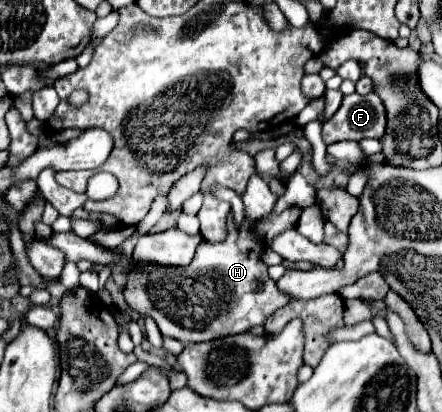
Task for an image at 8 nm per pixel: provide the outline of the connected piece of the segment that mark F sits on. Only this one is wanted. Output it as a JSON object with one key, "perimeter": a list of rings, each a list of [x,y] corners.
{"perimeter":[[[370,92],[370,96],[350,94],[344,96],[338,112],[322,124],[322,140],[326,144],[334,144],[340,140],[362,140],[362,138],[382,138],[382,132],[386,130],[386,110],[382,108],[382,100]]]}

